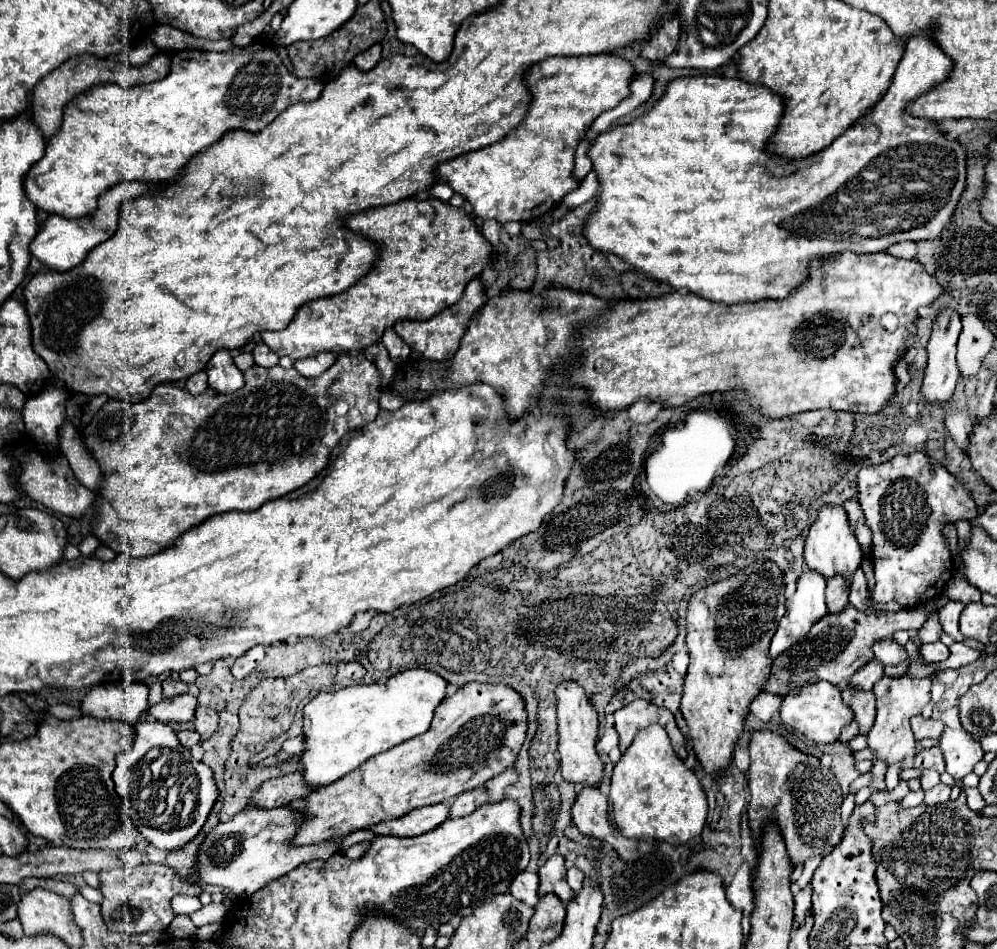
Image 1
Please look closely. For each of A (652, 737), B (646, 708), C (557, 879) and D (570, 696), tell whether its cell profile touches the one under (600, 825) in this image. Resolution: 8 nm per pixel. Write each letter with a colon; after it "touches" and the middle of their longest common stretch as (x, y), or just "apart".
A: touches (613, 822)
B: apart
C: apart
D: touches (589, 786)

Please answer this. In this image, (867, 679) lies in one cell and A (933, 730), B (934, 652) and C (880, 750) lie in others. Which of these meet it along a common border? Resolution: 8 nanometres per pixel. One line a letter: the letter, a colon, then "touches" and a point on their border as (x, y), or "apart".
A: apart
B: apart
C: touches (876, 682)

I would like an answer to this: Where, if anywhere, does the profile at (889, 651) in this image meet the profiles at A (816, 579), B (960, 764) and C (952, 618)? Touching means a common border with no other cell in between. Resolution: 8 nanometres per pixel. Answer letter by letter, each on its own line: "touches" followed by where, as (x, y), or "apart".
A: apart
B: apart
C: apart

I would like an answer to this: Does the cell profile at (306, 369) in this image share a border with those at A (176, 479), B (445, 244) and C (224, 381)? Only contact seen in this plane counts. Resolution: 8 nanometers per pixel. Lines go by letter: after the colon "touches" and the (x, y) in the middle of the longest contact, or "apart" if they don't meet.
A: touches (315, 375)
B: touches (316, 354)
C: apart

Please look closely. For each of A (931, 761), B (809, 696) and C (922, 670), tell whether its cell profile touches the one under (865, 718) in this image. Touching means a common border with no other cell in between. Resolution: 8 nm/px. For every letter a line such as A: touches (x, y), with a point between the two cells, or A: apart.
A: apart
B: touches (846, 704)
C: apart

